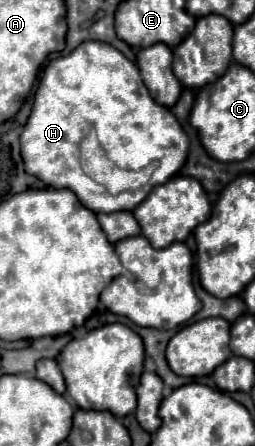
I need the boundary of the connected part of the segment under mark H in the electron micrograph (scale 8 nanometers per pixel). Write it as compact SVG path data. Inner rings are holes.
M87 40L67 56L59 56L45 66L43 78L35 92L31 116L21 134L21 156L27 174L37 176L51 188L73 190L79 202L83 202L83 206L93 212L133 210L151 192L153 184L157 186L159 182L167 182L179 172L189 156L189 136L171 114L171 110L167 106L159 106L149 96L149 90L143 86L137 66L129 58L125 58L111 44ZM101 120L107 126L119 130L151 134L155 142L163 146L163 156L151 162L155 164L155 170L151 172L151 178L143 188L135 192L109 194L105 186L83 172L81 142L89 134L97 136L95 124L99 124Z

